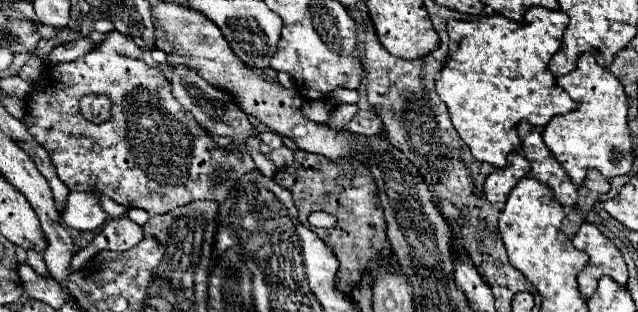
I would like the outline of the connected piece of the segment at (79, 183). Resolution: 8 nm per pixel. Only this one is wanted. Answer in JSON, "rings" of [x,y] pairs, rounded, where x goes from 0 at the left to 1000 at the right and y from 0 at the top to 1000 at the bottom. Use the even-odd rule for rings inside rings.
{"rings":[[[172,103],[169,122],[154,141],[150,160],[144,160],[144,173],[113,199],[75,212],[50,269],[34,391],[53,449],[75,481],[91,571],[110,609],[154,615],[194,667],[223,667],[235,692],[260,686],[263,673],[301,641],[342,641],[348,654],[357,635],[357,603],[370,590],[376,564],[401,538],[389,494],[364,494],[342,474],[329,429],[313,410],[304,372],[288,353],[282,327],[276,327],[257,231],[229,212],[223,192],[223,160],[207,135],[207,122],[194,122],[182,103]],[[135,301],[166,301],[179,327],[176,385],[154,404],[138,391],[122,346],[125,314]],[[339,545],[357,545],[361,571],[348,590],[335,590],[332,558]]]}

